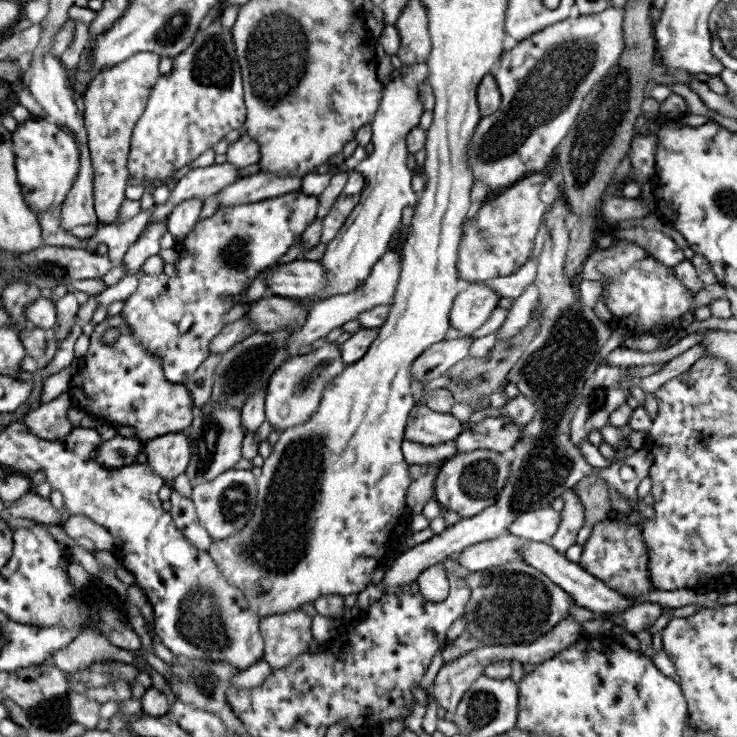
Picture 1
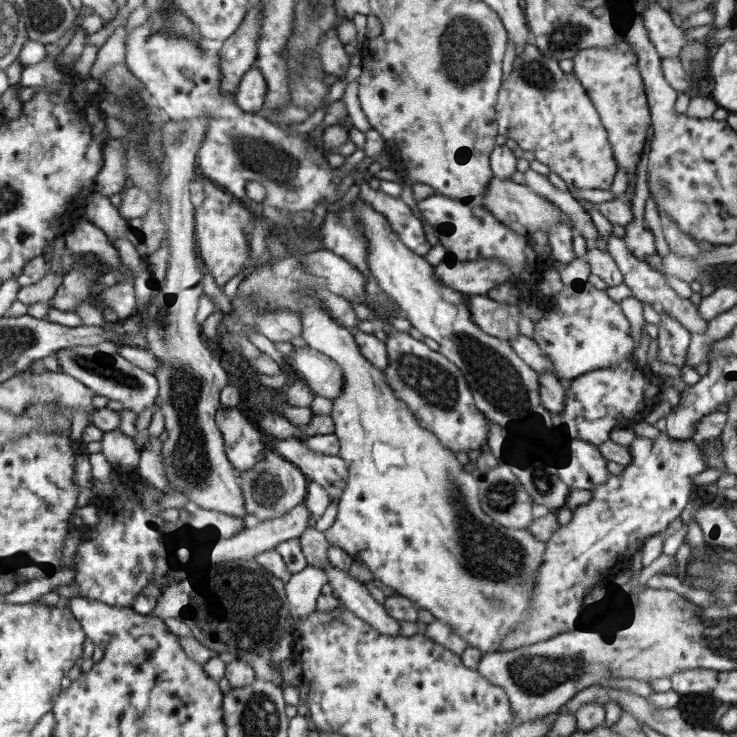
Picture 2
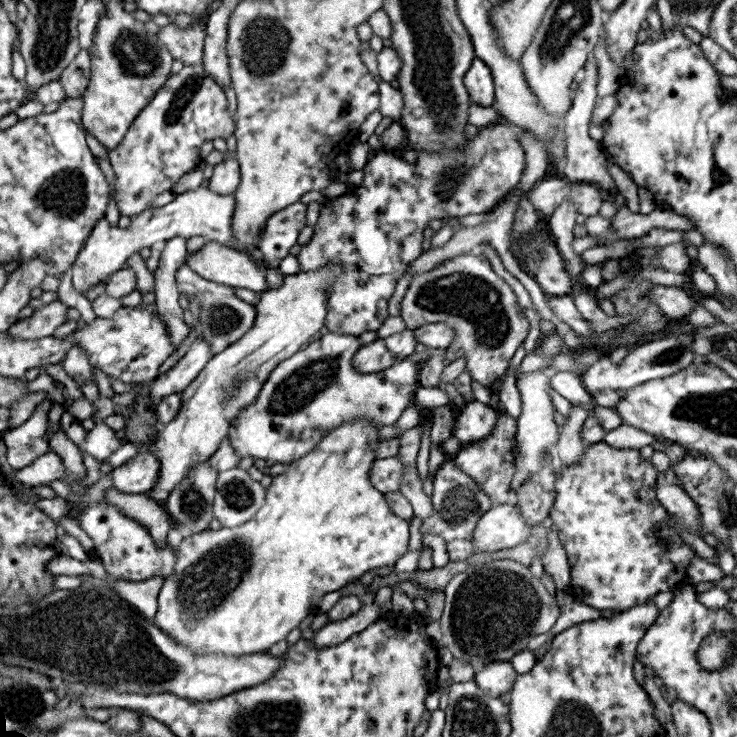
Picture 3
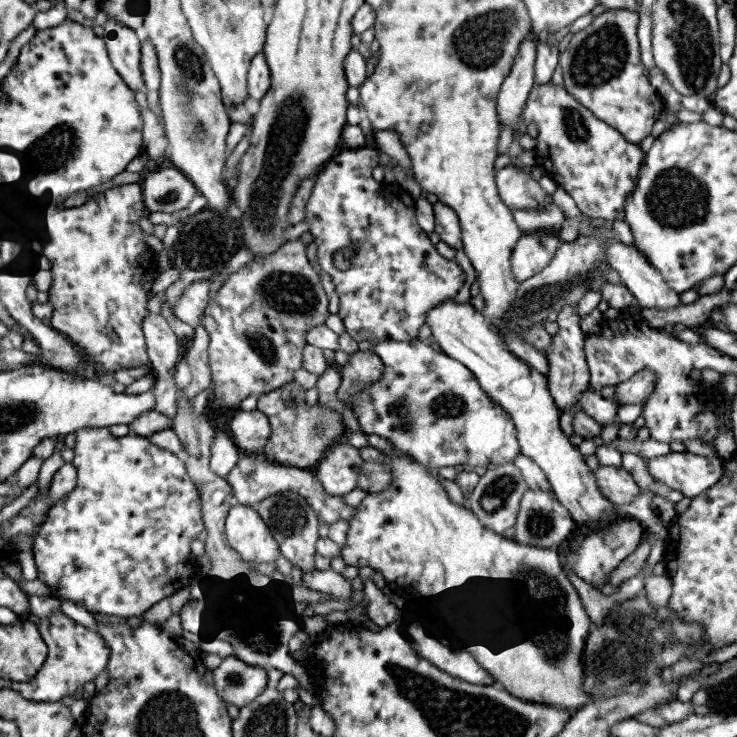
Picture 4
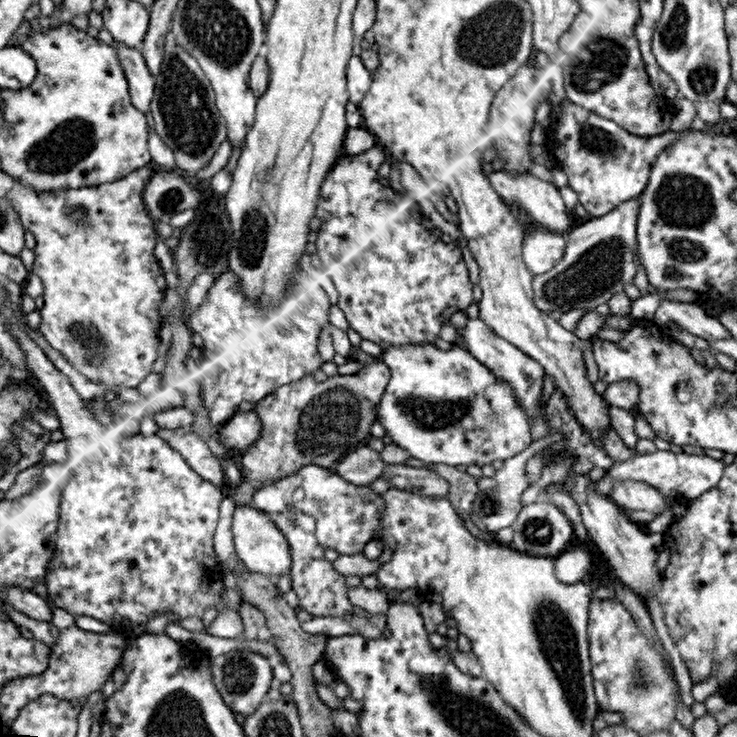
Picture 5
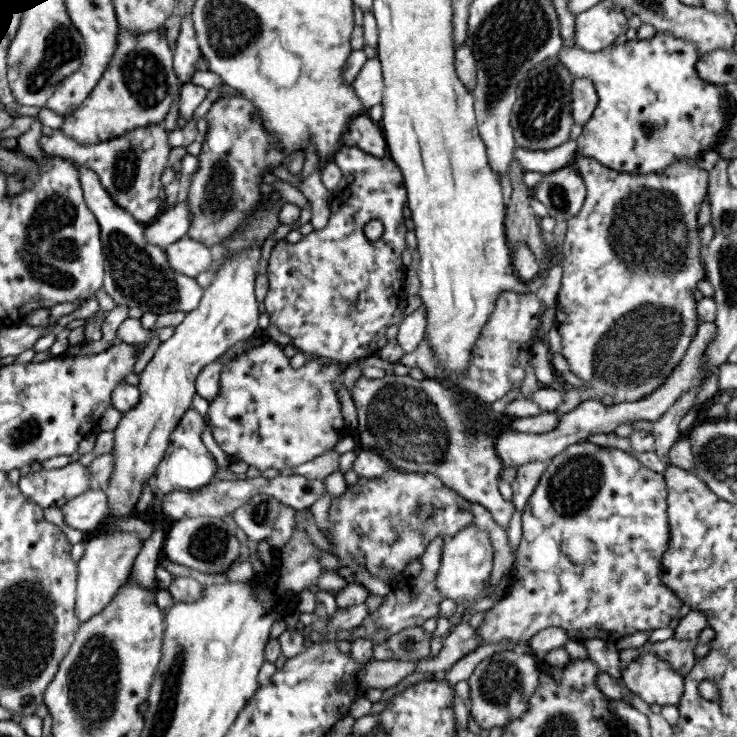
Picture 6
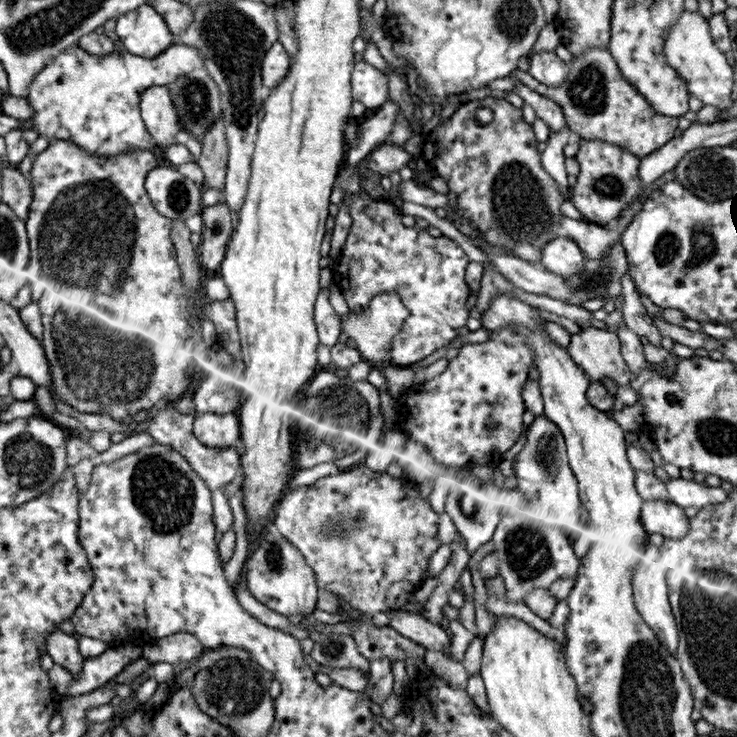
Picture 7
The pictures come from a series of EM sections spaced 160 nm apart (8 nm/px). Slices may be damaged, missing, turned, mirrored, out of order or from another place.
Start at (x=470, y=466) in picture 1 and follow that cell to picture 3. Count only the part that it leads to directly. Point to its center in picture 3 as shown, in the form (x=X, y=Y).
(x=458, y=502)

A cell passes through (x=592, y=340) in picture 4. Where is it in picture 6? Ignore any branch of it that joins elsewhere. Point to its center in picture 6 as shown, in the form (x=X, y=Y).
(x=37, y=411)

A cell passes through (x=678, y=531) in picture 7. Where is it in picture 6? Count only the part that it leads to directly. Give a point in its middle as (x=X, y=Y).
(x=87, y=513)

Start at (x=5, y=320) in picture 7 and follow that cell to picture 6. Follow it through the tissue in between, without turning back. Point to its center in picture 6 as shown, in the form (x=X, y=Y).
(x=515, y=449)

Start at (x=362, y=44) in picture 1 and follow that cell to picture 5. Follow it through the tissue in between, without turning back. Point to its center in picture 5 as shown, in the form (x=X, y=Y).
(x=443, y=55)

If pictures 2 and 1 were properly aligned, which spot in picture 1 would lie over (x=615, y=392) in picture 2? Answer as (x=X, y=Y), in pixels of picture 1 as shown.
(x=121, y=392)

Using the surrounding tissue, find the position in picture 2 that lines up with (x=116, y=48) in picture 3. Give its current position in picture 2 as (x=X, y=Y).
(x=620, y=48)

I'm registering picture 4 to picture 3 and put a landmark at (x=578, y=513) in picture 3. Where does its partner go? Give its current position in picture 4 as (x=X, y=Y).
(x=158, y=513)

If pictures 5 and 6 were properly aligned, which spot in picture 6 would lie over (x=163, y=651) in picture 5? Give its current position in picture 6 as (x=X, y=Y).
(x=577, y=654)

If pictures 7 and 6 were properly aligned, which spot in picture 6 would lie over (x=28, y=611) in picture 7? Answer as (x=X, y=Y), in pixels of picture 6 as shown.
(x=711, y=610)

